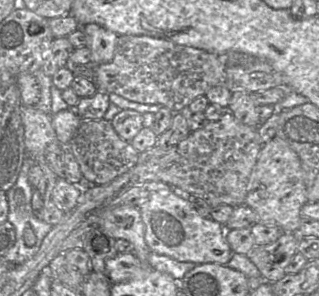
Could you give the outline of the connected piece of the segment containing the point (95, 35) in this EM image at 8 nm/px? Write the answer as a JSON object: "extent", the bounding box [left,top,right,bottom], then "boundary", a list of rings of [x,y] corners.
{"extent":[80,23,118,66],"boundary":[[[96,23],[80,28],[88,35],[86,46],[91,50],[91,64],[98,66],[110,62],[114,57],[118,35]]]}

